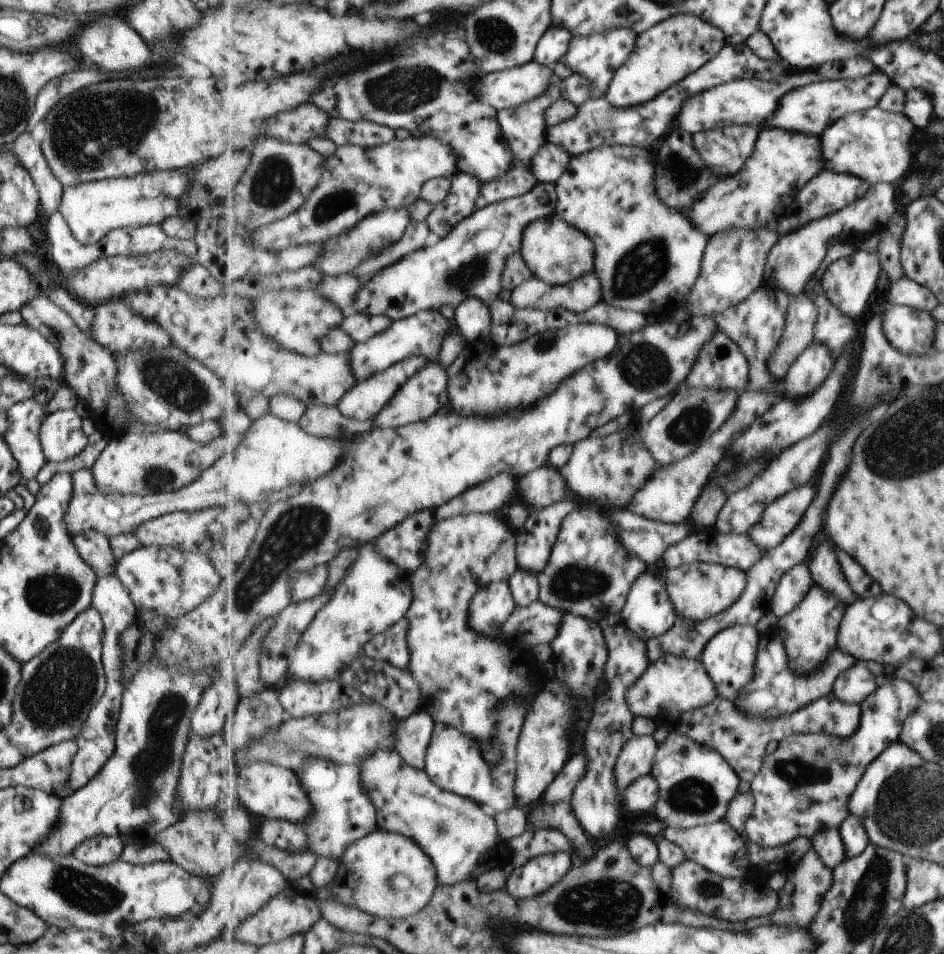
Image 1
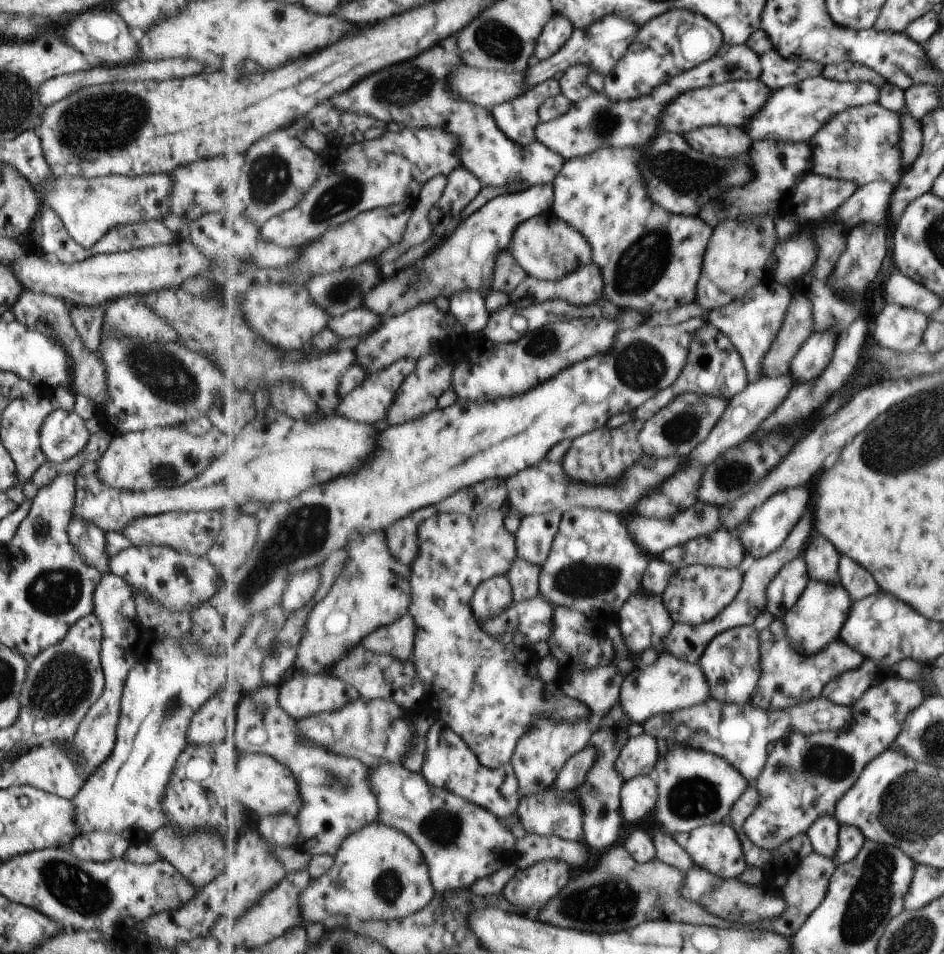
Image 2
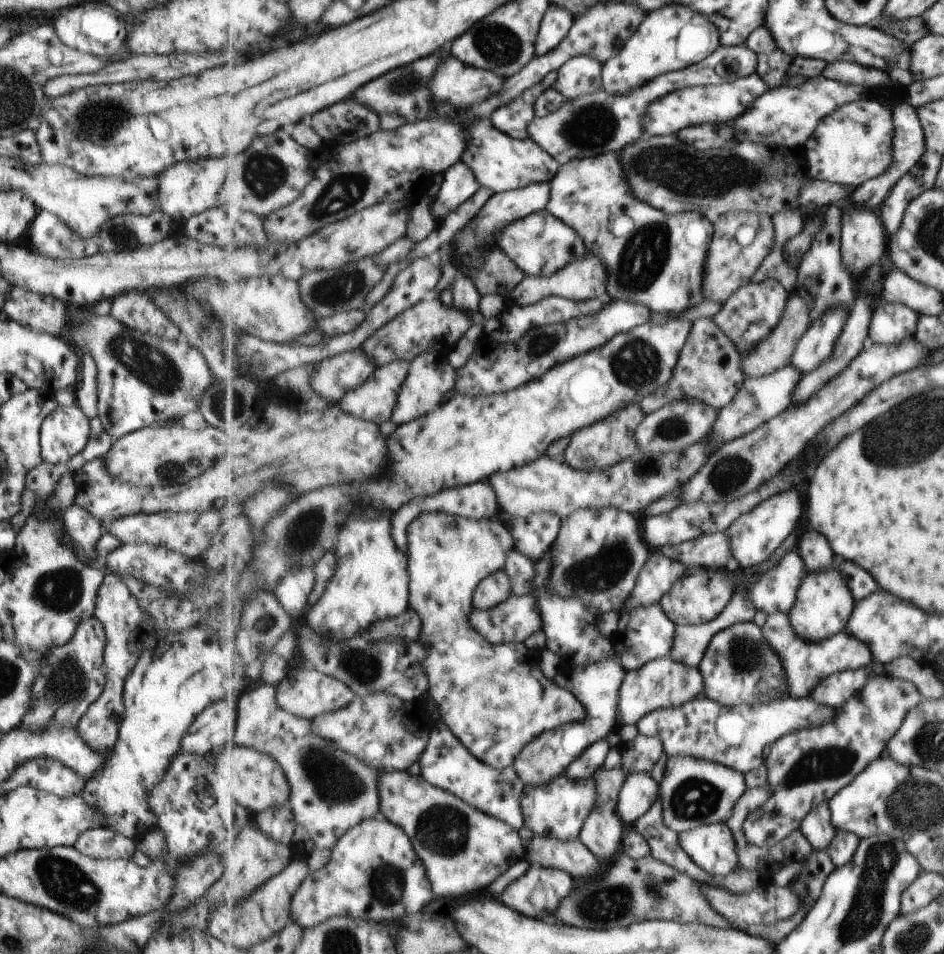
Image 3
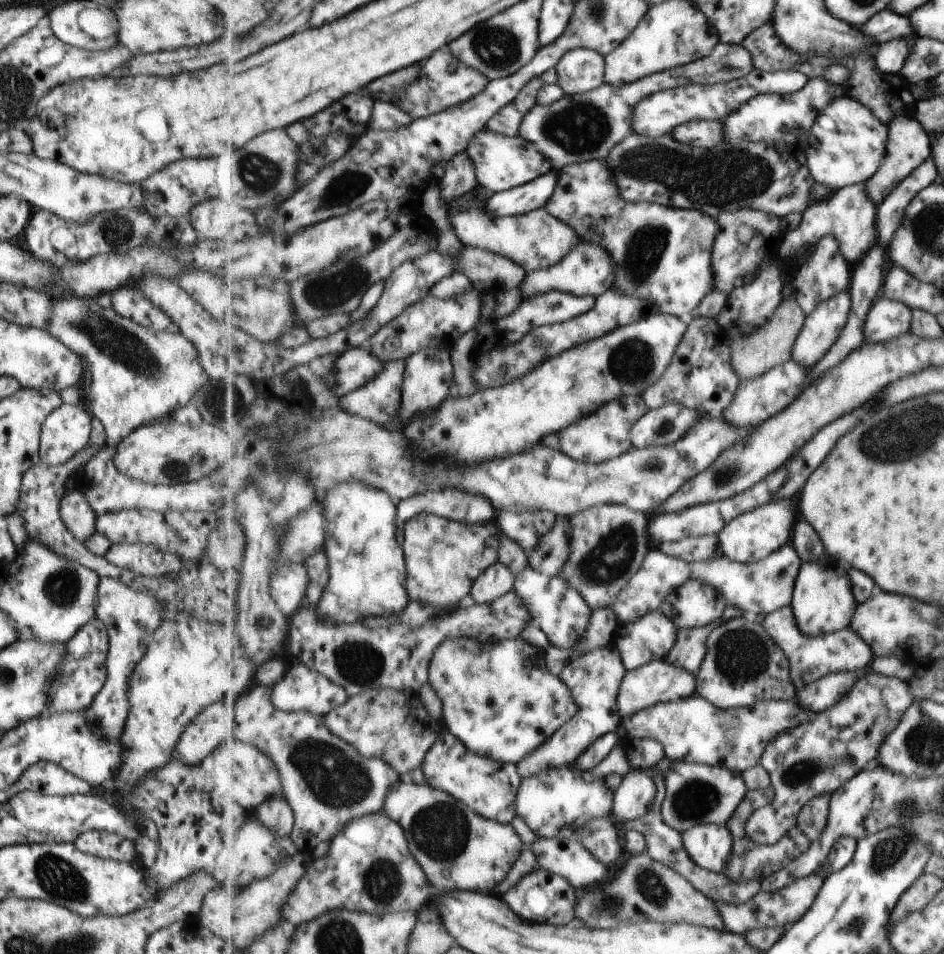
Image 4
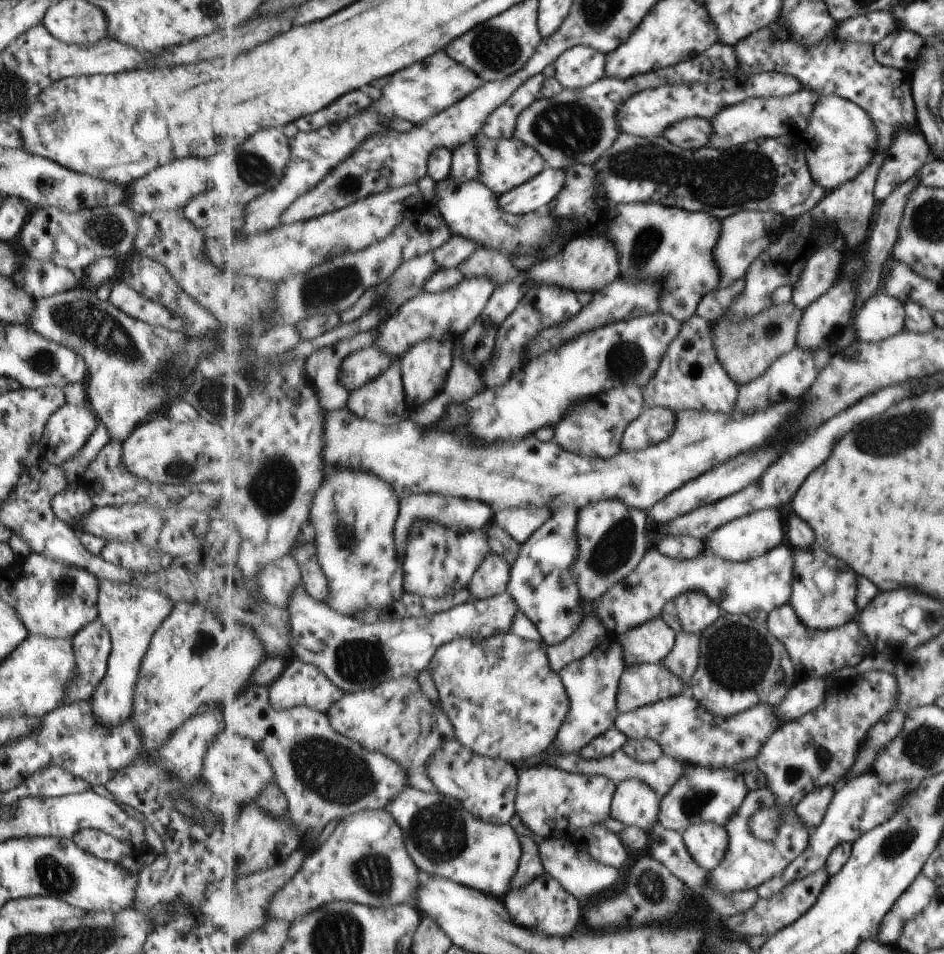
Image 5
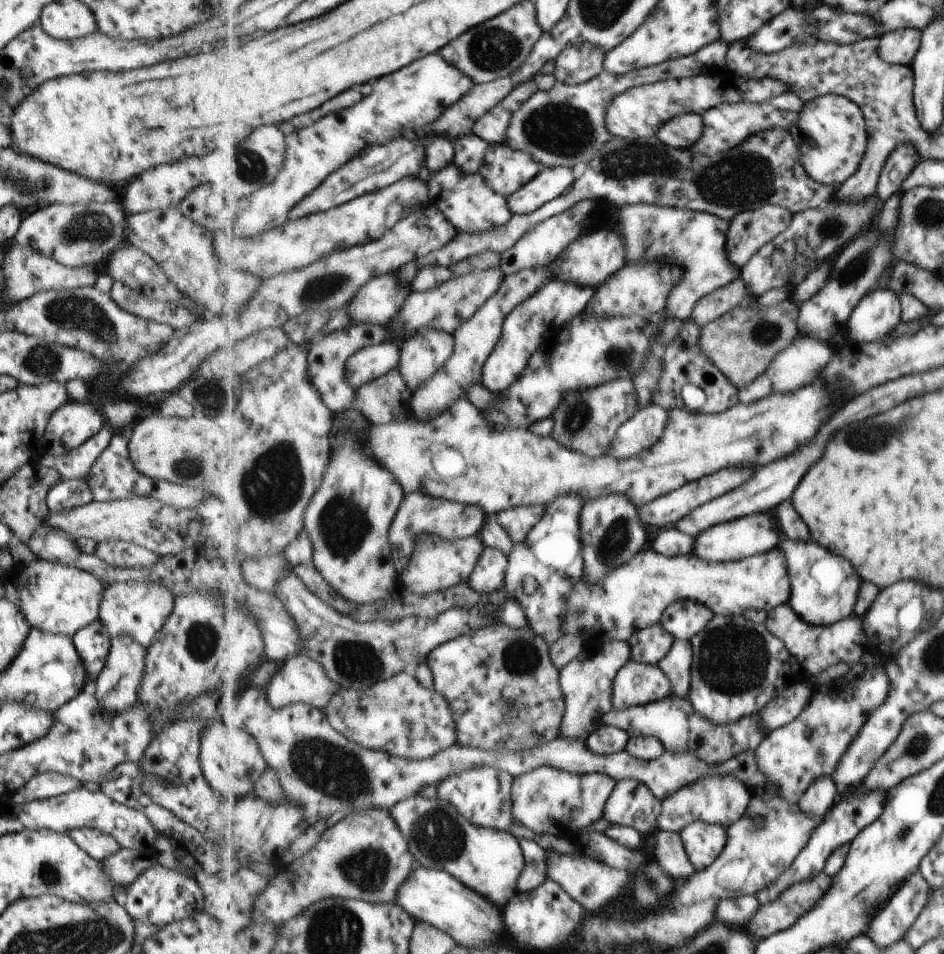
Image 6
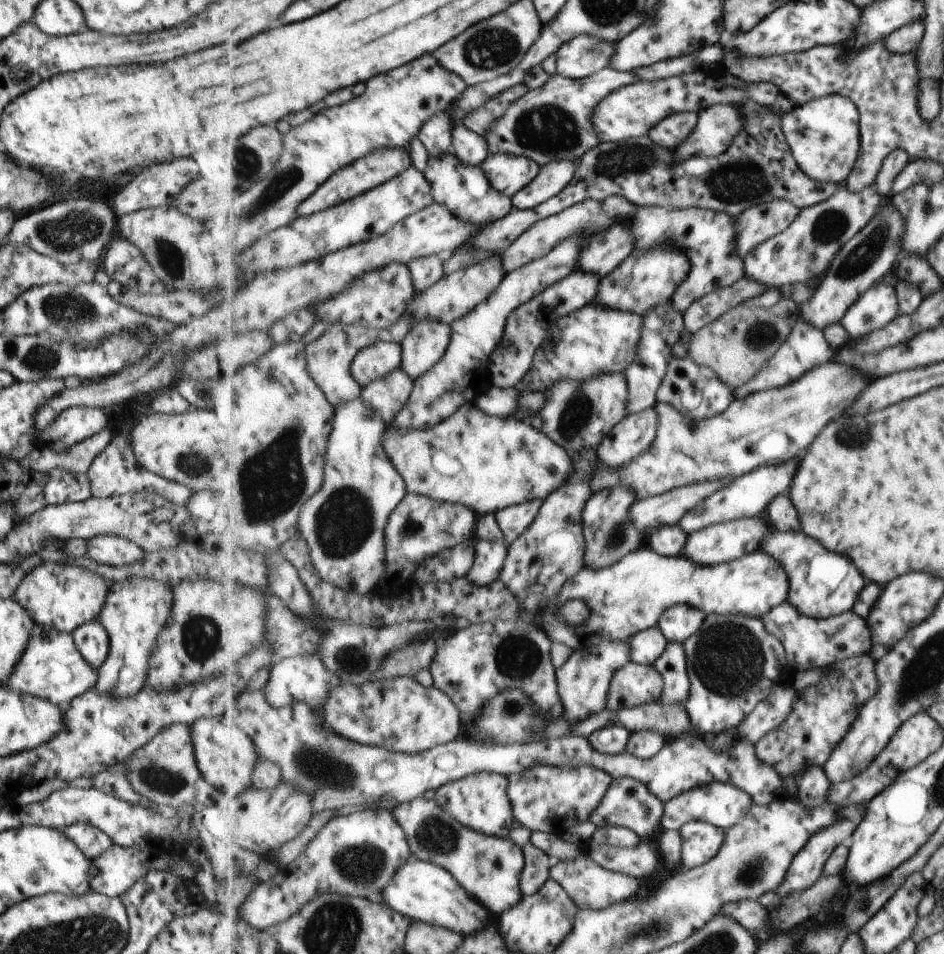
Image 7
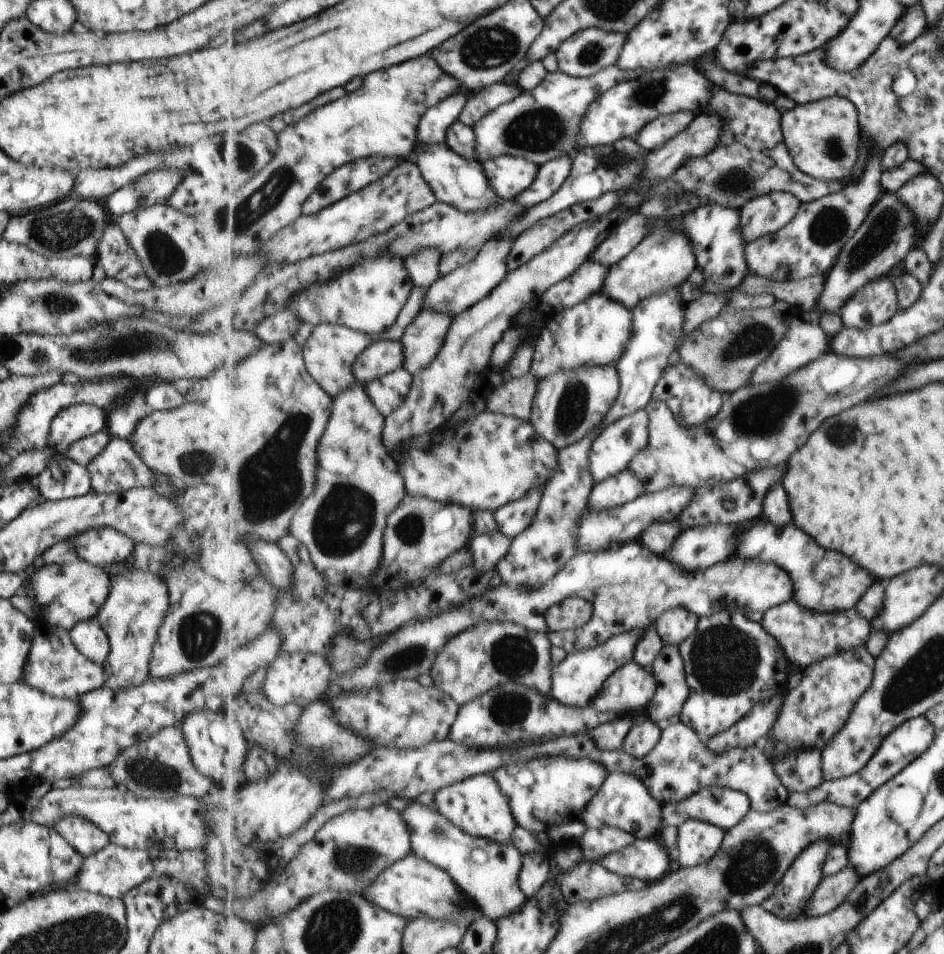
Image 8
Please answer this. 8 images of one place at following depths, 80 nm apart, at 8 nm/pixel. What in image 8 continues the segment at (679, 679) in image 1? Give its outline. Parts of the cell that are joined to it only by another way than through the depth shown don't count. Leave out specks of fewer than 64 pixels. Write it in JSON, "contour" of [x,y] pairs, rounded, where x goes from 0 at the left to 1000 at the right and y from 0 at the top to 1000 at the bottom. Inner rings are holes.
{"contour":[[[672,692],[656,700],[641,714],[637,727],[628,734],[626,741],[655,751],[685,742],[698,719],[699,714],[694,705]]]}

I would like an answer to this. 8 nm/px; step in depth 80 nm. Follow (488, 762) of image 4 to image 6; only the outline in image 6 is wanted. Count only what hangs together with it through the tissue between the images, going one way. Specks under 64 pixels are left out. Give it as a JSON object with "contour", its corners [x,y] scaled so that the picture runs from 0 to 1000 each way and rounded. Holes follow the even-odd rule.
{"contour":[[[511,803],[478,812],[463,823],[463,834],[476,841],[504,865],[538,871],[546,862],[542,826],[546,814],[539,809],[530,808],[519,803]]]}

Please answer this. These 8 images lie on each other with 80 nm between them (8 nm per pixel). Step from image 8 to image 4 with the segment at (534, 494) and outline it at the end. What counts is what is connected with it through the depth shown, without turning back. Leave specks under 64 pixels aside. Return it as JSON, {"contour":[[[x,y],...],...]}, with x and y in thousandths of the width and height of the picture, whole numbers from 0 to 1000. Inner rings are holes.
{"contour":[[[586,536],[526,537],[524,547],[534,556],[535,562],[551,570],[559,580],[570,573],[573,563],[589,552],[590,540]]]}

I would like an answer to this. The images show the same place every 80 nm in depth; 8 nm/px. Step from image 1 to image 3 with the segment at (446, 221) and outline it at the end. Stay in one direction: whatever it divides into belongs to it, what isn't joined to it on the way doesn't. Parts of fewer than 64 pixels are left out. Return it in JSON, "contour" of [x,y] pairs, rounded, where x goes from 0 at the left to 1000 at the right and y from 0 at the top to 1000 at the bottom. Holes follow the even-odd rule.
{"contour":[[[489,168],[481,172],[470,182],[468,196],[458,216],[458,225],[464,235],[482,222],[490,213],[495,213],[511,193],[505,189],[504,181]]]}

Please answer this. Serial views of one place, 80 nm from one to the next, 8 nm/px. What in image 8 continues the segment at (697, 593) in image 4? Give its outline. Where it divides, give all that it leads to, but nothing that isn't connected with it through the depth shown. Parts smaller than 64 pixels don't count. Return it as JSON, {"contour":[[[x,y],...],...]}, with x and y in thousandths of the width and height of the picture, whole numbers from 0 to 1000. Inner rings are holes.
{"contour":[[[716,637],[703,642],[695,652],[695,657],[704,675],[719,678],[737,665],[743,647],[727,637]]]}

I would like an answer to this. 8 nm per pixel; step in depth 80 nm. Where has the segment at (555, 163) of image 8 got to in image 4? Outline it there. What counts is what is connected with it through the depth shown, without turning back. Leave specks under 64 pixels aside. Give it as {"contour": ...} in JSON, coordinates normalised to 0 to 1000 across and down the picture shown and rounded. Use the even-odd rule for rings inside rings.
{"contour":[[[588,178],[554,195],[519,203],[515,212],[517,222],[524,227],[540,227],[555,225],[577,217],[588,203],[592,189],[592,179]]]}

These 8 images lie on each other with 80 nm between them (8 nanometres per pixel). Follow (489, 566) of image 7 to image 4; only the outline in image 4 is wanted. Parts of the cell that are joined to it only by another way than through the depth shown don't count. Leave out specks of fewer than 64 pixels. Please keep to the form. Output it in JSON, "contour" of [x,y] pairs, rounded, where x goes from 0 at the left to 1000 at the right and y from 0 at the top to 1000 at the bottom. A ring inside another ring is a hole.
{"contour":[[[526,589],[507,603],[498,625],[505,633],[522,632],[544,617],[547,605],[537,592]]]}

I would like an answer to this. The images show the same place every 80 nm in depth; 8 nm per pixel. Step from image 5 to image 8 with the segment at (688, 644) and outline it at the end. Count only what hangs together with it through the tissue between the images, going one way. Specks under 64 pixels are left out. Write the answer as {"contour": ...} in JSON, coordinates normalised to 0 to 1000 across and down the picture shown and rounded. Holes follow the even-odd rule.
{"contour":[[[704,675],[690,702],[699,714],[699,719],[694,732],[685,740],[686,751],[692,757],[703,761],[719,753],[733,727],[720,678]]]}

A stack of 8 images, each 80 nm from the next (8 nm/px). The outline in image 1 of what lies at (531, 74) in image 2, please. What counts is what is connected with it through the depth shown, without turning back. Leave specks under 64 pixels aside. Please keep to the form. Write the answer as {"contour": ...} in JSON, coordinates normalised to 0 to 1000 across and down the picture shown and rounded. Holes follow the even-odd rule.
{"contour":[[[661,29],[643,32],[636,37],[628,36],[625,39],[606,39],[604,53],[594,64],[599,64],[607,73],[623,84],[628,103],[641,103],[653,75],[661,69],[674,52],[675,41],[676,36]]]}

